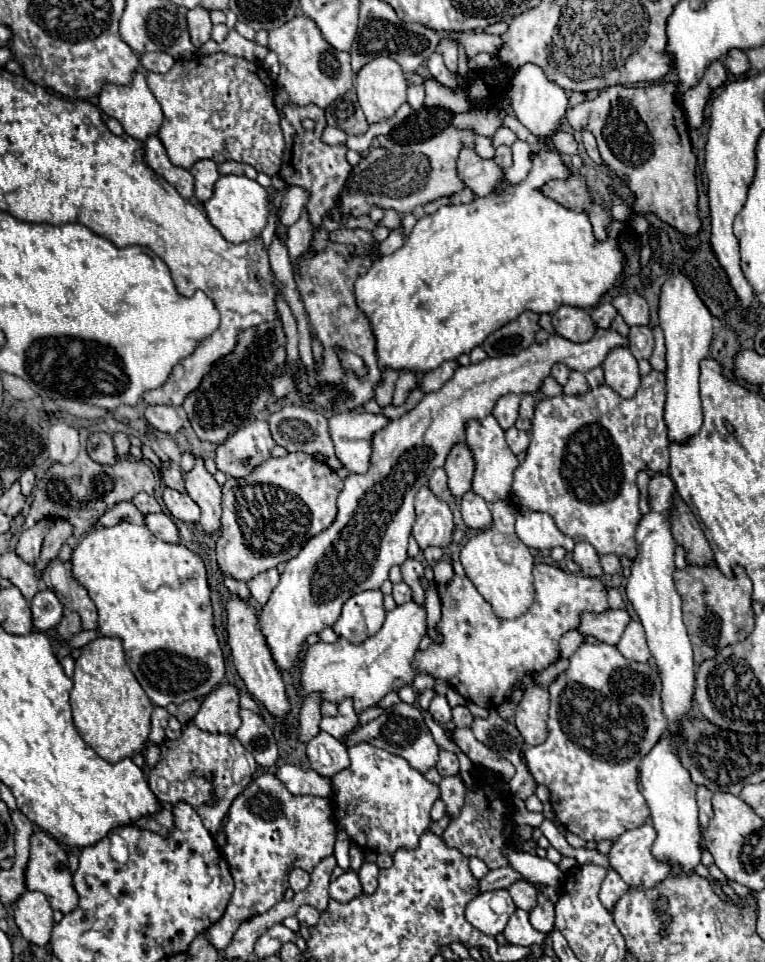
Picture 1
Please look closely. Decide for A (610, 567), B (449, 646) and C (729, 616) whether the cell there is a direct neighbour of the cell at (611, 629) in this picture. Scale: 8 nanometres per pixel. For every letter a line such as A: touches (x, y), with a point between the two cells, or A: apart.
A: apart
B: touches (590, 611)
C: apart

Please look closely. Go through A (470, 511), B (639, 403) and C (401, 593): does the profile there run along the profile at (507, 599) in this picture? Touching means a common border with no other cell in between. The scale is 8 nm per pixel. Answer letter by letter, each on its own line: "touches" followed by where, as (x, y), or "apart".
A: touches (491, 520)
B: touches (512, 504)
C: apart

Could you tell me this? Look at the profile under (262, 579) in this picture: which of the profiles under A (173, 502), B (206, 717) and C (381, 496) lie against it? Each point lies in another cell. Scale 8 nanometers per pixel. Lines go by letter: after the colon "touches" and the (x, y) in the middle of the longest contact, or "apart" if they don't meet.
A: apart
B: apart
C: touches (273, 589)

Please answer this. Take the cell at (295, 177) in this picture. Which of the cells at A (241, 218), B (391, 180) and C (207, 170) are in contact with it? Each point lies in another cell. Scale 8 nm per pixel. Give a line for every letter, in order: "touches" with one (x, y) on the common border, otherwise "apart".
A: apart
B: touches (340, 192)
C: apart

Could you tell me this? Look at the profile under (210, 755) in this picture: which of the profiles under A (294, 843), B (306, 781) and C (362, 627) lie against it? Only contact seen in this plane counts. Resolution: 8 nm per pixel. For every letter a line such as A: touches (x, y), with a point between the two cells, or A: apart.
A: touches (234, 799)
B: apart
C: apart

